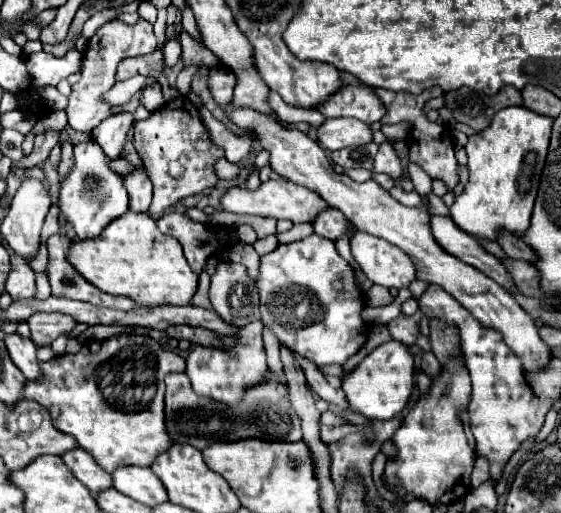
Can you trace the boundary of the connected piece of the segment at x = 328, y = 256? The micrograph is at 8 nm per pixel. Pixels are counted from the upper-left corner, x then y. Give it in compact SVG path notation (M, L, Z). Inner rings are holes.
M311 234L303 240L281 244L261 256L259 266L261 322L283 346L299 352L319 366L345 364L367 340L361 320L363 294L355 284L355 272L337 250L335 242Z

